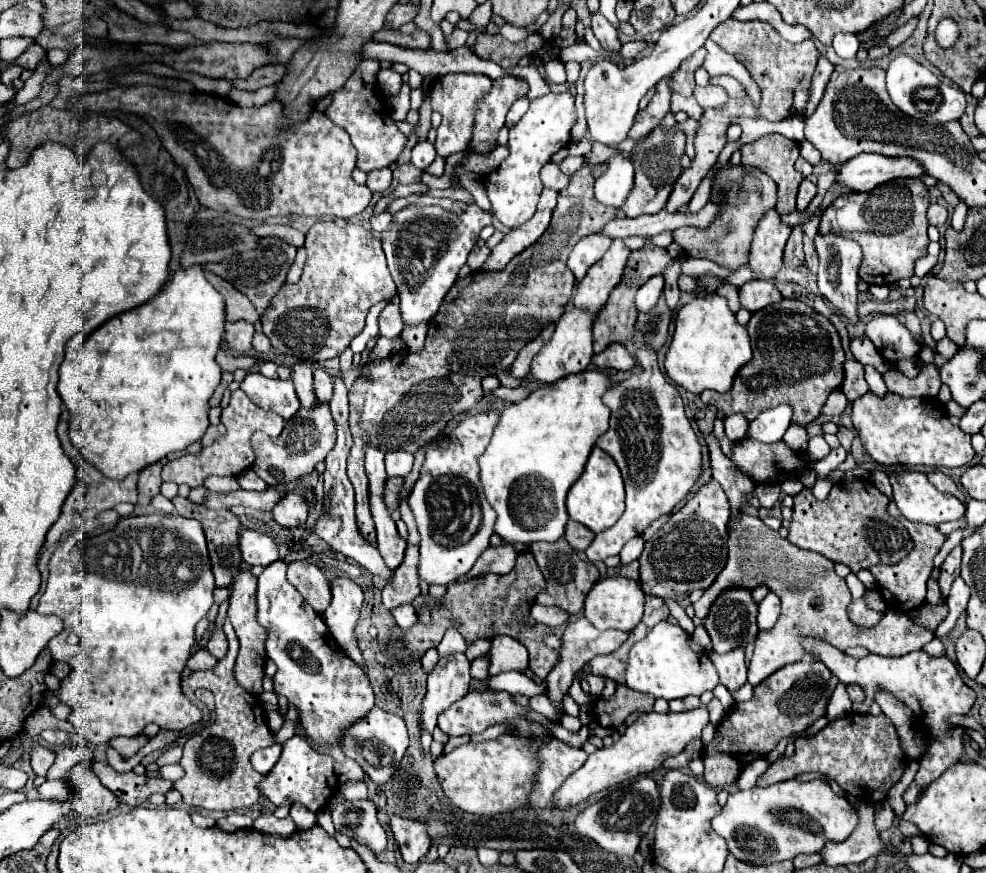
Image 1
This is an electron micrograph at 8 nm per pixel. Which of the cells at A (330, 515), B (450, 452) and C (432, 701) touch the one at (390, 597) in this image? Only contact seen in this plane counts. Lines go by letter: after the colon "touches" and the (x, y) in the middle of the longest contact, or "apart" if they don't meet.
A: touches (391, 577)
B: touches (417, 564)
C: apart

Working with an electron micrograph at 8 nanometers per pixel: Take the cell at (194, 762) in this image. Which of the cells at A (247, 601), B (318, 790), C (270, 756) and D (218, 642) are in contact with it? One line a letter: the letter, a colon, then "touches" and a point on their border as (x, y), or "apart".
A: touches (235, 660)
B: touches (260, 789)
C: touches (251, 756)
D: touches (227, 645)

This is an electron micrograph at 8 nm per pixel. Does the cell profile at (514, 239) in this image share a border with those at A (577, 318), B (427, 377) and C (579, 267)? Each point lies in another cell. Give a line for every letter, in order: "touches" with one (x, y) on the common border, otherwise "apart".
A: apart
B: touches (523, 250)
C: apart

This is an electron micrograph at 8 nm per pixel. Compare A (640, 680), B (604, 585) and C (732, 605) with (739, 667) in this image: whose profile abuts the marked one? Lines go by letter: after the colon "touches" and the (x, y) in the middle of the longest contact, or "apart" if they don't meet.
A: touches (715, 666)
B: apart
C: touches (728, 651)

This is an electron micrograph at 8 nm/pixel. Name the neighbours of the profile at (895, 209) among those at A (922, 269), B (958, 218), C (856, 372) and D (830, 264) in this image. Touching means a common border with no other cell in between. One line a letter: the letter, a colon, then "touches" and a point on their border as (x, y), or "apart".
A: touches (915, 262)
B: apart
C: apart
D: touches (853, 241)

